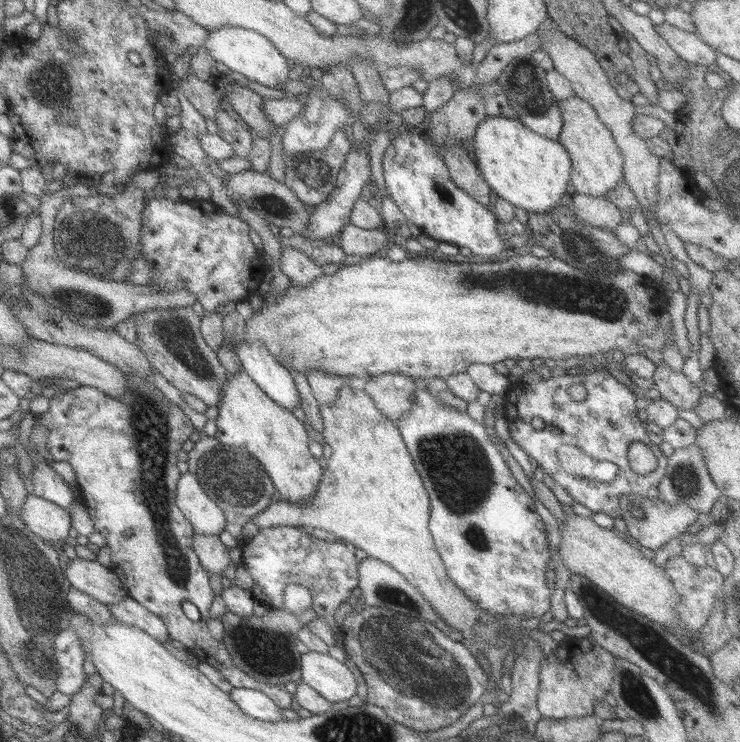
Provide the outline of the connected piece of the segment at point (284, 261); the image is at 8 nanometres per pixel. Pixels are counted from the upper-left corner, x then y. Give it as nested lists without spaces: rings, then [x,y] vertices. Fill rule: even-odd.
[[[282,246],[280,269],[285,276],[288,276],[293,286],[307,286],[324,275],[320,266],[317,266],[301,251],[288,246]]]

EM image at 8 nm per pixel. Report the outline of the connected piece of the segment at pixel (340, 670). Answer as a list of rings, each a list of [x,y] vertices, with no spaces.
[[[307,651],[299,655],[300,683],[309,686],[327,702],[343,702],[355,694],[355,680],[345,667],[328,654]]]

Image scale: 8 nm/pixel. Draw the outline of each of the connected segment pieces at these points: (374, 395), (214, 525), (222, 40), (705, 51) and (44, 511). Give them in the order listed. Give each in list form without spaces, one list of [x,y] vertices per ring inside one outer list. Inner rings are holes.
[[[380,374],[361,383],[362,391],[369,396],[376,409],[396,423],[412,405],[414,385],[411,377],[402,374]]]
[[[181,473],[176,482],[175,502],[181,514],[187,519],[192,527],[192,533],[195,535],[218,536],[223,532],[225,527],[225,519],[222,510],[217,506],[213,499],[210,499],[197,482],[195,475],[189,473]]]
[[[222,26],[217,30],[209,30],[205,43],[201,45],[215,62],[227,66],[229,71],[244,76],[247,81],[256,82],[270,89],[279,89],[287,82],[288,66],[285,58],[279,55],[268,38],[244,28]]]
[[[665,22],[655,24],[657,34],[672,48],[673,53],[680,59],[695,65],[714,67],[715,52],[707,44],[701,42],[695,34],[679,30]]]
[[[31,494],[25,497],[17,516],[29,532],[47,544],[64,540],[71,528],[65,509]]]

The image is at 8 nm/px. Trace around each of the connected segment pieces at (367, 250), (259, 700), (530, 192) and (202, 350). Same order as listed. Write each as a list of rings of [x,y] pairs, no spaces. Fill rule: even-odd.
[[[347,223],[335,239],[338,247],[347,256],[371,256],[383,246],[388,246],[392,238],[381,227],[363,230]]]
[[[232,688],[227,694],[234,704],[238,706],[238,709],[251,718],[256,718],[263,722],[279,722],[285,719],[281,712],[282,709],[258,690]]]
[[[486,117],[473,133],[475,164],[487,184],[500,200],[511,208],[529,212],[545,212],[570,196],[571,161],[565,149],[556,140],[534,134],[518,120]]]
[[[169,307],[168,310],[149,309],[130,314],[135,324],[136,346],[155,368],[180,394],[193,395],[206,406],[217,406],[227,371],[219,365],[199,331],[200,317],[191,307]]]

